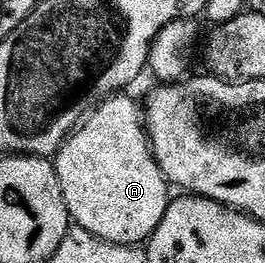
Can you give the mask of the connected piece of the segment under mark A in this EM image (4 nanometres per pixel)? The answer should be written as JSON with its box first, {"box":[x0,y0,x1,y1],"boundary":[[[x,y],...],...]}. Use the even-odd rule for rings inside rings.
{"box":[53,95,172,247],"boundary":[[[115,95],[101,102],[66,138],[53,162],[71,222],[102,241],[138,247],[149,241],[156,227],[160,227],[160,219],[164,219],[164,211],[168,211],[172,200],[172,186],[154,158],[139,102],[137,105],[126,96],[130,95]]]}

